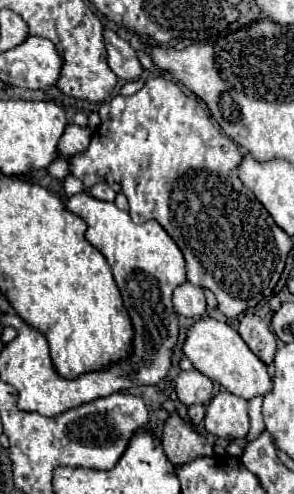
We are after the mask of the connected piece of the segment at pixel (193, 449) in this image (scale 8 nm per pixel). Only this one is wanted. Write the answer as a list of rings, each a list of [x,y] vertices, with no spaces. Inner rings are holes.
[[[172,414],[164,426],[162,448],[174,466],[182,466],[196,458],[214,454],[212,444],[202,438],[190,422],[180,420],[178,414]]]

